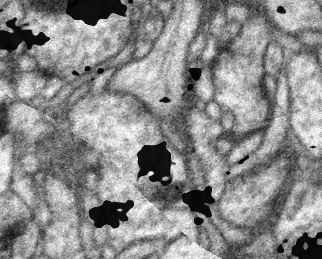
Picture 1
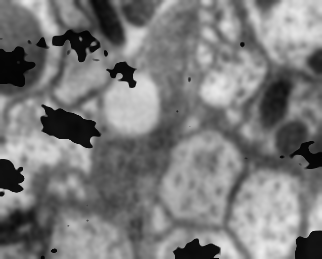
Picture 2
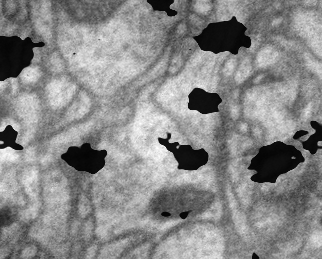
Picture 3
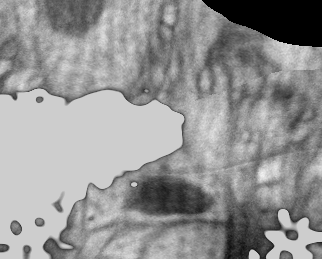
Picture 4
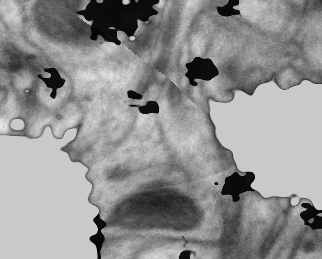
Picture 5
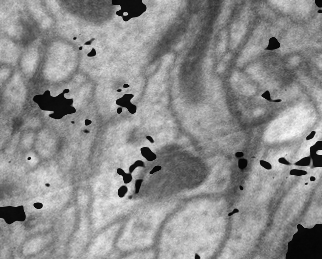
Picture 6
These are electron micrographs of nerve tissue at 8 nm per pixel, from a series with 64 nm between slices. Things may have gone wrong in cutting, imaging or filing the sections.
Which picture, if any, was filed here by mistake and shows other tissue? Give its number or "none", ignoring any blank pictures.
2

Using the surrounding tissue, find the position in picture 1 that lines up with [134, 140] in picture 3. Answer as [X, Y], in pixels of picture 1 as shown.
[101, 125]

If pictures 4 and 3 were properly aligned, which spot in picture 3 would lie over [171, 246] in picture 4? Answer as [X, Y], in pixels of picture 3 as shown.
[175, 253]

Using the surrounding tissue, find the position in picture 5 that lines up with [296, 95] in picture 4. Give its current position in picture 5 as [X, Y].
[243, 66]

